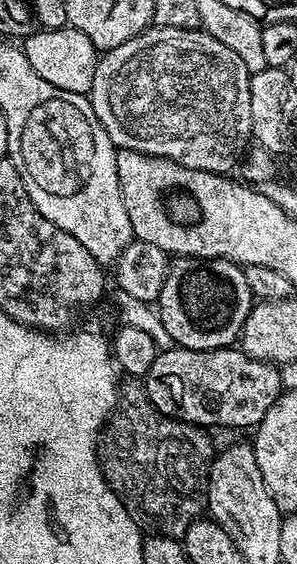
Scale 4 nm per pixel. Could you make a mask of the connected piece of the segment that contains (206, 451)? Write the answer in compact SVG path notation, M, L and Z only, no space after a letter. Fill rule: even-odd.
M144 385L124 387L119 405L99 435L97 457L101 463L101 474L109 489L129 507L138 523L156 528L170 536L184 535L194 518L200 518L207 510L209 492L209 464L215 449L209 443L204 429L182 422L180 418L166 418L145 397Z

